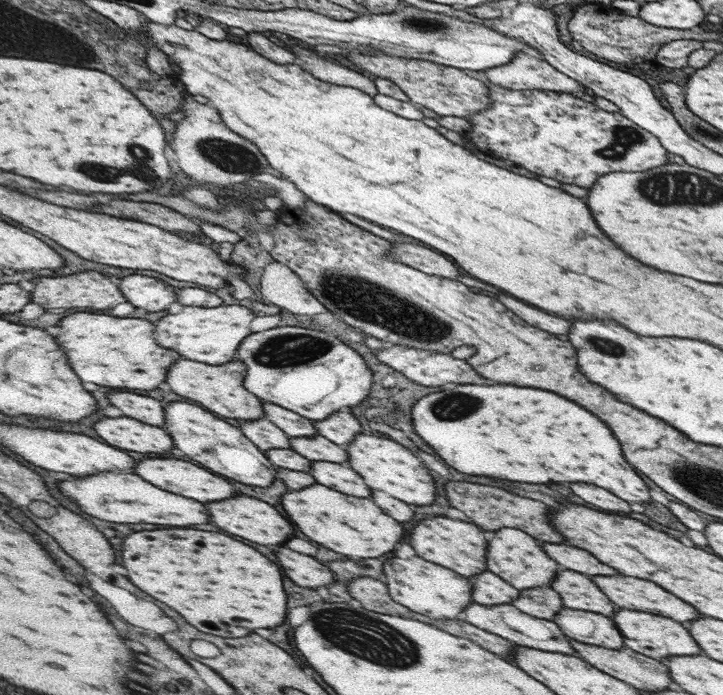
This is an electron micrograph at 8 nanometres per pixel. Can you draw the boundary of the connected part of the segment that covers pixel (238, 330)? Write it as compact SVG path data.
M239 303L220 305L218 308L200 308L200 306L186 306L180 314L168 314L156 322L156 338L164 342L164 346L172 350L180 350L180 356L196 362L208 364L224 364L234 360L234 354L242 340L246 340L252 330L250 322L257 313Z

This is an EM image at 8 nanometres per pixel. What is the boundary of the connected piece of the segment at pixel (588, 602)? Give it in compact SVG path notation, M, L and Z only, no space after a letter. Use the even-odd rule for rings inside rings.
M560 570L552 580L552 588L562 596L563 606L569 609L598 612L607 617L618 610L618 606L612 606L608 596L602 594L592 580L578 572Z

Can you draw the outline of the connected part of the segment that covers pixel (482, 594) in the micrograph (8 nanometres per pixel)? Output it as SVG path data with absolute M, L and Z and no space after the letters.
M488 570L478 576L472 576L470 582L474 586L472 600L478 604L508 604L520 594L514 586L510 586Z

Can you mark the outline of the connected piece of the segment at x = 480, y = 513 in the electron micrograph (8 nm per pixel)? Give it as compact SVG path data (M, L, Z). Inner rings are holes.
M448 482L444 488L446 488L448 502L454 508L462 510L476 526L480 526L484 530L518 528L518 530L524 530L526 534L534 536L536 540L552 542L552 544L566 544L566 540L550 526L550 516L548 516L550 508L546 508L542 502L510 494L510 492L502 490L502 488L470 484L470 482Z

